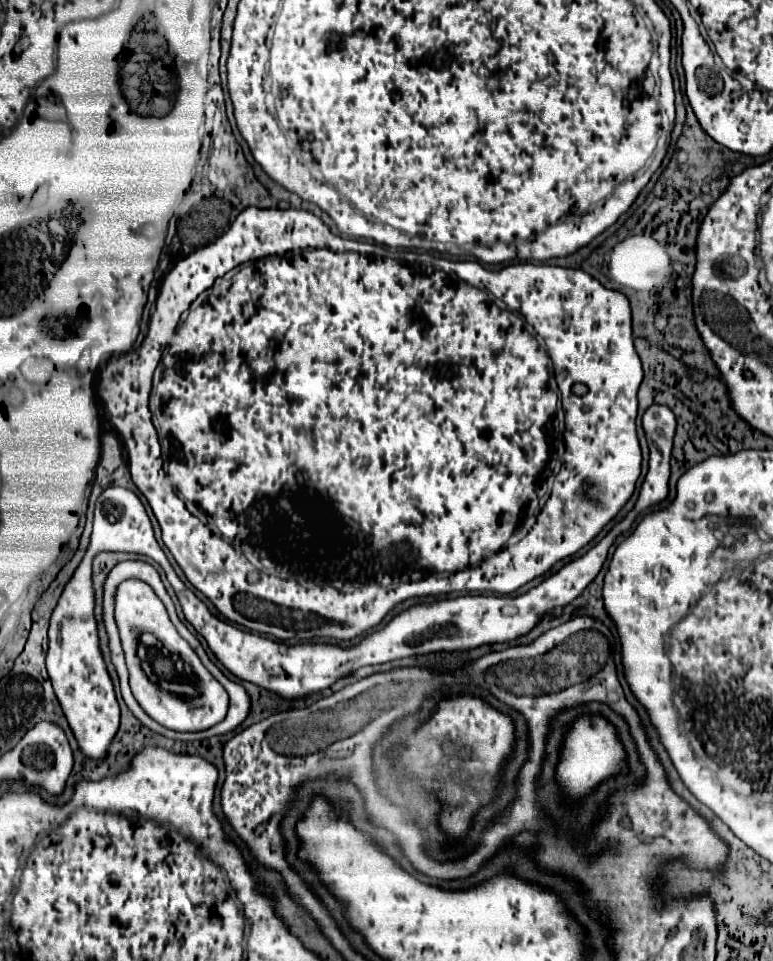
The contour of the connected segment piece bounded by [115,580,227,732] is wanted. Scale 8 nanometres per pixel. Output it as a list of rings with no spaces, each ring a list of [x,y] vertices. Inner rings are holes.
[[[123,580],[115,592],[115,620],[121,636],[121,646],[125,652],[125,662],[129,670],[129,686],[139,702],[139,706],[159,724],[178,732],[197,732],[206,730],[221,722],[227,712],[227,692],[219,682],[209,674],[209,670],[201,664],[199,656],[193,648],[177,634],[171,624],[167,610],[159,596],[153,592],[149,584],[143,580]]]

